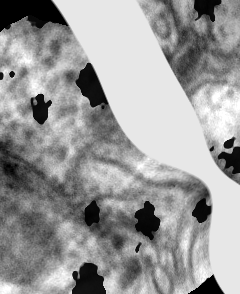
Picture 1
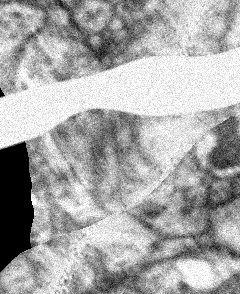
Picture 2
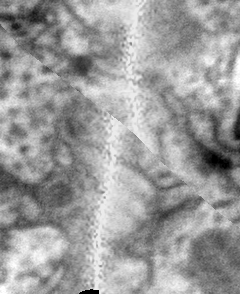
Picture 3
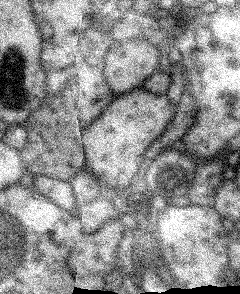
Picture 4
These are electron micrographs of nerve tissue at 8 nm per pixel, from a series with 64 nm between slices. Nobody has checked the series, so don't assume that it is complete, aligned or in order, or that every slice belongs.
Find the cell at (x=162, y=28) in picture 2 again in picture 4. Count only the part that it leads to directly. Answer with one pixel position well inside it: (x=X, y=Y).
(x=229, y=61)

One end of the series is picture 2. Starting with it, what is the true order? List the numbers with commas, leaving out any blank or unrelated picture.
2, 4, 3, 1

